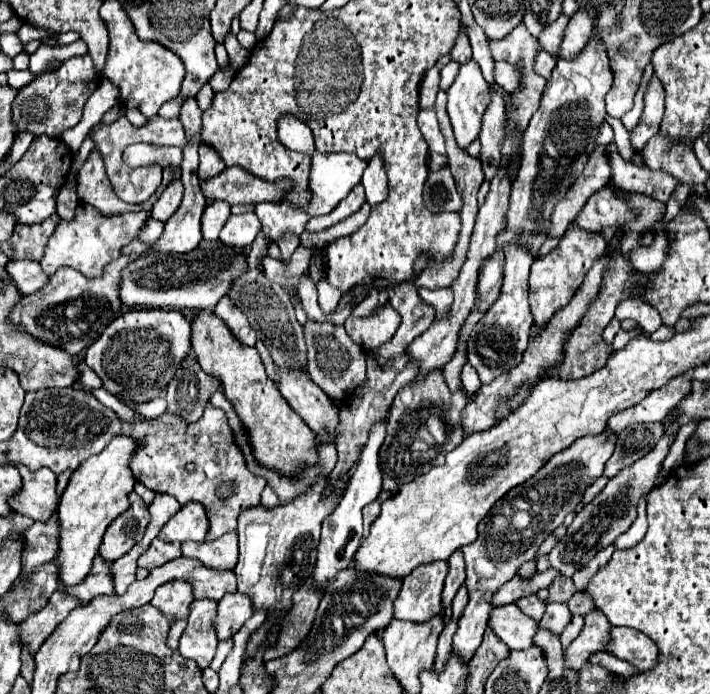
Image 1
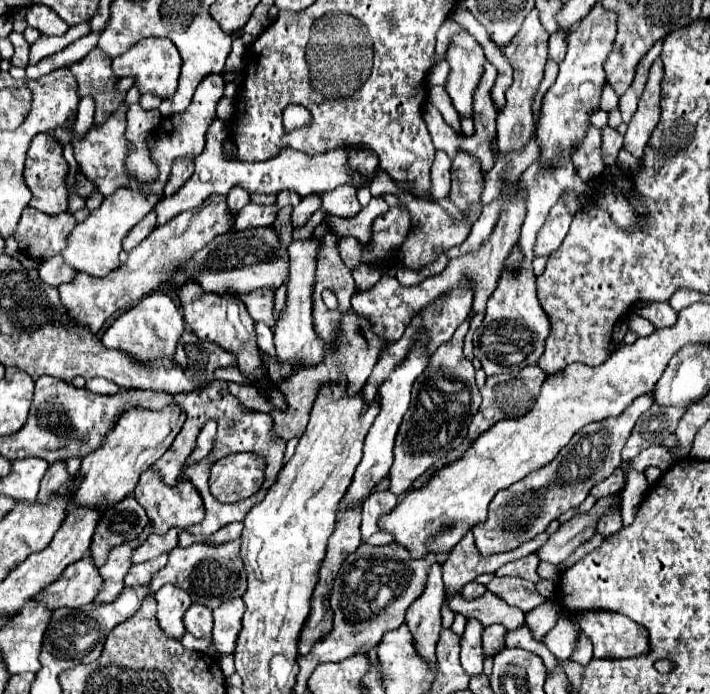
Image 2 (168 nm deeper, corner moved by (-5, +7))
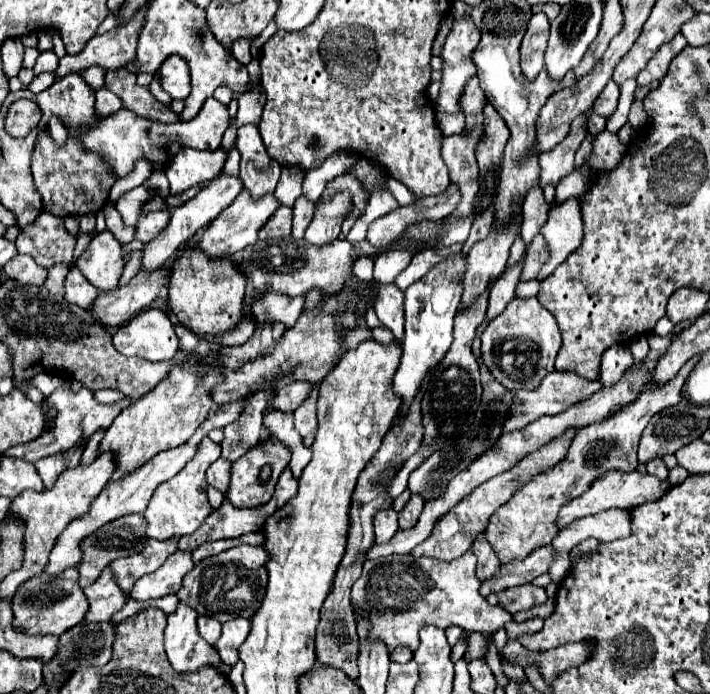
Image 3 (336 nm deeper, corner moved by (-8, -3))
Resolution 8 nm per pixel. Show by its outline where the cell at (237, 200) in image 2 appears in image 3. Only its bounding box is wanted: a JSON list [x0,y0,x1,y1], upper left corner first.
[236,125,282,199]

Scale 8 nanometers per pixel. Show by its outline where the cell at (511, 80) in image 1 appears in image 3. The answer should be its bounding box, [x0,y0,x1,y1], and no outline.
[476,107,508,191]

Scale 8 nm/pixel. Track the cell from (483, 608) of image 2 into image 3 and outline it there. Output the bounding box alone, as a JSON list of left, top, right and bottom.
[350,551,514,653]

